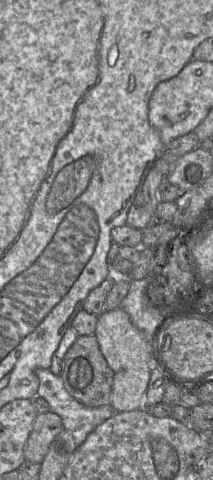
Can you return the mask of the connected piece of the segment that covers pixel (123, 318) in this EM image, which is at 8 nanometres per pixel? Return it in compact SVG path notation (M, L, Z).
M121 308L106 311L98 316L94 335L100 350L114 373L109 405L116 412L144 408L144 396L153 368L161 367L160 355L154 350L143 333L132 323L130 316Z

